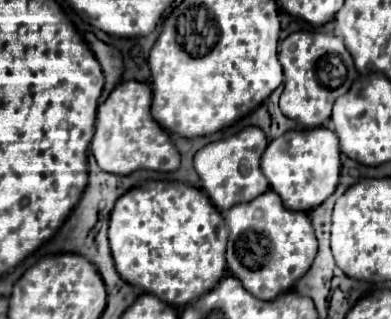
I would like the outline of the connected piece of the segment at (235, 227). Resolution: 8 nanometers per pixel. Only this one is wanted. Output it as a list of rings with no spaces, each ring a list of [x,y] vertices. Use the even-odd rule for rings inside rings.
[[[272,190],[250,202],[232,206],[226,212],[226,224],[230,228],[226,252],[228,270],[260,300],[274,300],[276,296],[288,292],[296,280],[308,272],[312,260],[316,258],[318,240],[308,214],[284,208],[280,196]],[[258,210],[260,218],[256,218]]]

